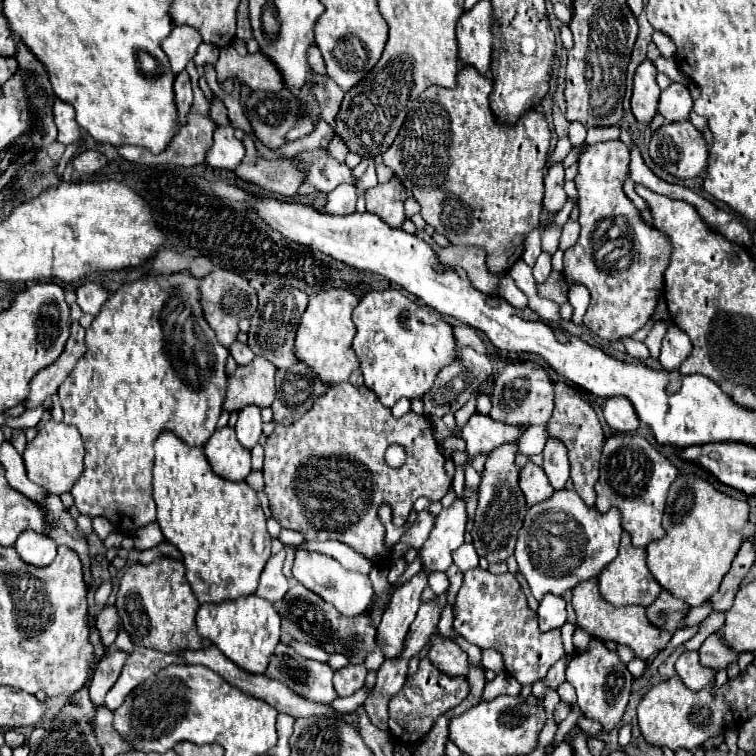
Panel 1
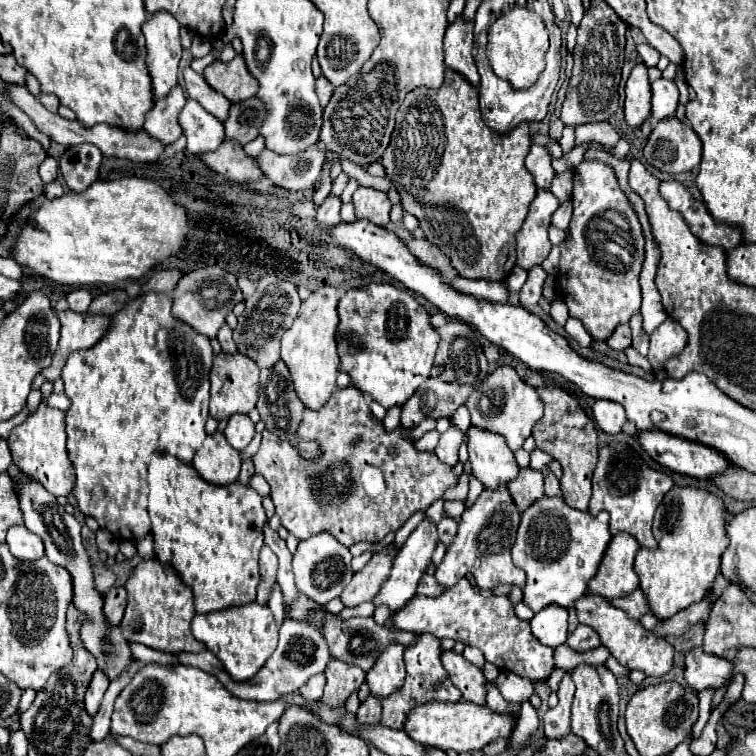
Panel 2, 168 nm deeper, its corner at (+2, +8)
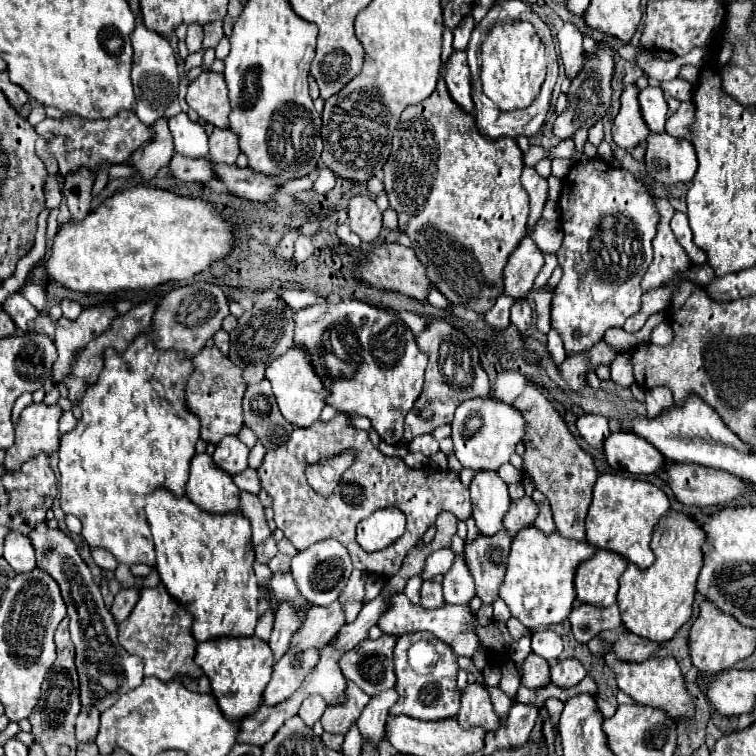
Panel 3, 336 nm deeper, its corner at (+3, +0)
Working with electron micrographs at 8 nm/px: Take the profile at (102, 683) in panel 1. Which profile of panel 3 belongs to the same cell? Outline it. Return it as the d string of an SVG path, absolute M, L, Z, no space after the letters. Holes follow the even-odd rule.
M85 707L81 709L75 729L77 729L77 741L91 741L95 739L99 731L99 709L97 707Z

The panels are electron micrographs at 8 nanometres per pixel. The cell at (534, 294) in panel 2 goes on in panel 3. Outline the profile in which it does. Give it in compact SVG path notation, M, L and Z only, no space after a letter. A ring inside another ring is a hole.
M517 299L515 305L511 307L511 323L521 331L525 333L529 329L533 321L533 313L531 313L531 305L527 299Z

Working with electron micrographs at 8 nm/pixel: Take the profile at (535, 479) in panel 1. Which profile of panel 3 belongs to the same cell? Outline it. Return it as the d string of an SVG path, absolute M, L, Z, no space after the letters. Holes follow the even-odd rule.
M527 495L517 499L517 501L513 501L509 511L507 511L507 515L505 515L505 519L503 519L503 525L509 531L509 535L515 537L523 527L531 525L535 521L537 511L539 511L537 503Z

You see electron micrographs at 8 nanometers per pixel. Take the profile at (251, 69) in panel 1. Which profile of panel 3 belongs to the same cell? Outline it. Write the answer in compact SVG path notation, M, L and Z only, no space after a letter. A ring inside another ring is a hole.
M201 73L187 91L187 105L199 113L207 123L227 129L227 115L231 103L227 103L227 83L221 73Z

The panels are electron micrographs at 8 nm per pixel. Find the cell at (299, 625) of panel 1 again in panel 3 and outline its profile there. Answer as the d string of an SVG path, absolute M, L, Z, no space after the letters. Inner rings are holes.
M381 635L377 641L365 639L361 651L351 649L339 659L339 667L347 679L357 683L367 695L377 695L395 685L393 673L395 637Z

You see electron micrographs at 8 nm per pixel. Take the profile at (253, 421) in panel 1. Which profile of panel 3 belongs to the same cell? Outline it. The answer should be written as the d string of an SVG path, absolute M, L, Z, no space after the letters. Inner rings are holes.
M227 435L217 445L213 459L221 469L235 475L247 467L247 455L249 455L249 447L241 443L237 435Z

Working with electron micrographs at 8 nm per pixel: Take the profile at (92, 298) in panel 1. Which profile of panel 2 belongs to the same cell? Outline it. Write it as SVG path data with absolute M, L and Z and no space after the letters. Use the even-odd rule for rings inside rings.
M74 289L66 295L66 301L68 301L68 307L76 313L84 313L90 303L92 303L92 295L86 291L86 289Z

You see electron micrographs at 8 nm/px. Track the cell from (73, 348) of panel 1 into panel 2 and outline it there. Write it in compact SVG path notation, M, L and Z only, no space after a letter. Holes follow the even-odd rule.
M62 311L58 313L58 319L62 323L60 343L56 355L52 357L52 365L42 371L46 381L56 381L68 355L76 349L94 347L110 327L110 315L92 315L88 311L86 313Z

